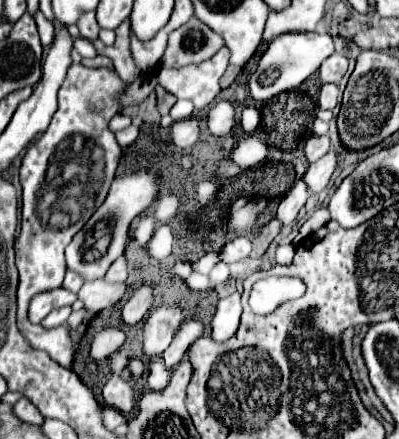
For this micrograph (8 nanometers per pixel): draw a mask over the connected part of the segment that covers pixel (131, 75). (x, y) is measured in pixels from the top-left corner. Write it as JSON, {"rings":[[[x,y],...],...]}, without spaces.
{"rings":[[[125,20],[115,30],[115,34],[117,34],[117,40],[115,40],[113,46],[105,48],[105,56],[109,56],[113,60],[113,66],[115,66],[117,74],[119,74],[119,78],[129,84],[129,82],[133,82],[137,78],[137,66],[135,66],[131,50],[129,50],[129,34],[131,34],[129,20]]]}

